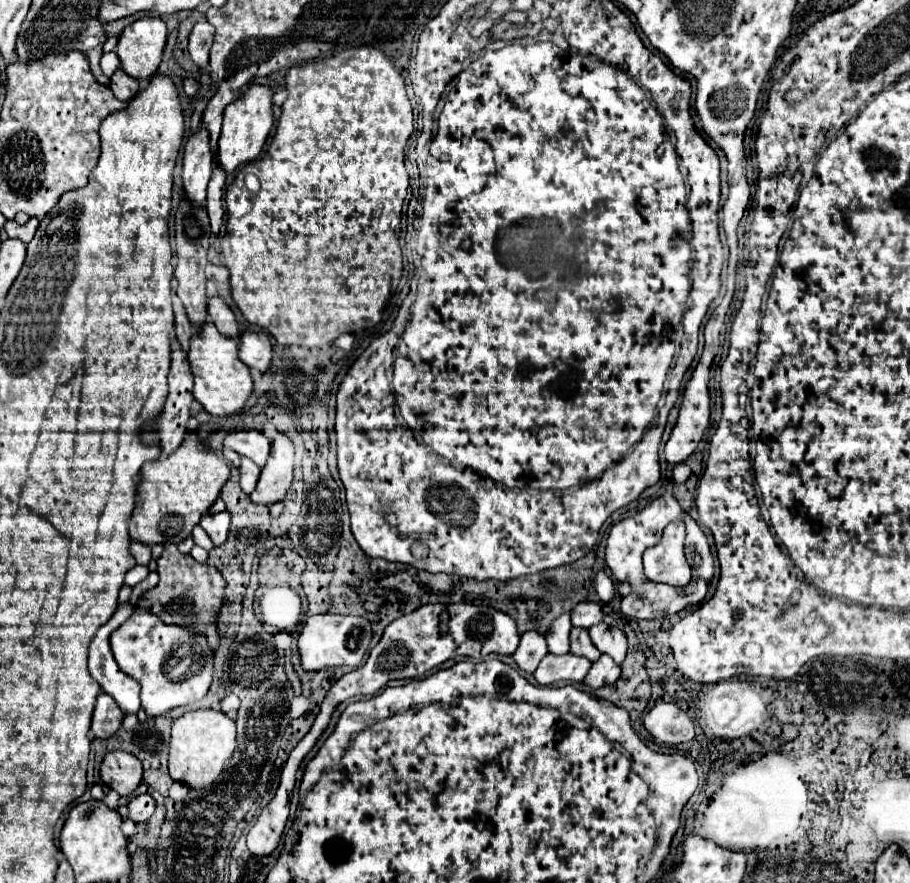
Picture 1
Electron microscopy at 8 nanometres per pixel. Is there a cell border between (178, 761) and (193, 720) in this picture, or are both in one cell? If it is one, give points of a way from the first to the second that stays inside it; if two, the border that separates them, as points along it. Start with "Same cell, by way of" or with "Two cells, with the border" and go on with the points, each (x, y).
Same cell, by way of (193, 741)

